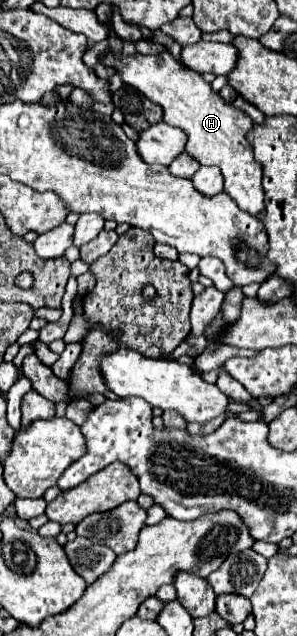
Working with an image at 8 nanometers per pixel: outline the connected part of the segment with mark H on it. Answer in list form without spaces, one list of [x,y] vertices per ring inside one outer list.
[[[106,51],[104,63],[118,69],[124,83],[136,87],[144,97],[158,103],[164,109],[164,121],[180,127],[188,135],[186,151],[200,161],[200,165],[218,165],[224,175],[224,191],[236,201],[236,205],[258,215],[264,209],[264,187],[262,187],[262,165],[254,161],[248,133],[252,131],[252,119],[234,105],[220,101],[220,95],[202,79],[200,73],[184,69],[170,53],[160,55],[134,55],[114,57]]]

